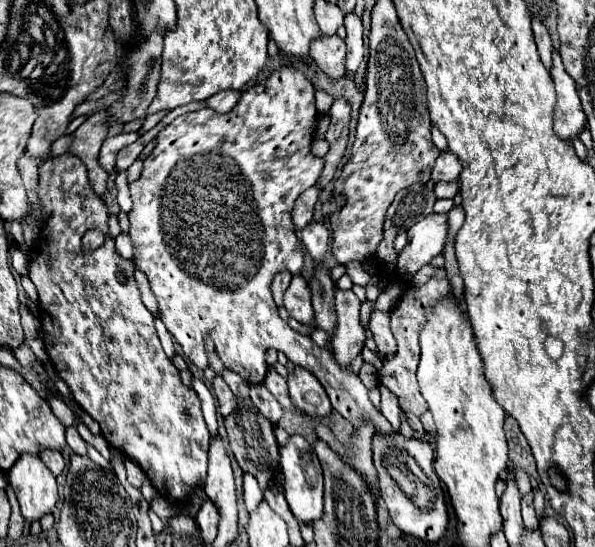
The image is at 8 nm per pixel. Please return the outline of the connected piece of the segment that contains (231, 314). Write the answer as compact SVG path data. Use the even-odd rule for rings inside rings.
M287 66L245 90L229 114L217 114L215 110L203 108L175 118L157 134L157 146L143 160L141 178L129 184L133 208L127 216L131 222L129 236L135 246L133 262L149 278L157 298L159 318L197 368L205 370L209 366L205 338L211 338L215 342L215 352L227 370L239 374L249 384L261 384L267 374L265 352L275 348L293 364L313 372L323 384L331 406L353 426L365 422L373 424L377 436L397 434L387 418L371 404L359 376L345 372L335 358L325 348L319 348L309 336L289 328L289 324L281 320L271 298L271 280L275 274L281 270L299 274L303 268L303 250L299 250L291 210L295 200L317 182L323 170L323 158L311 154L315 124L315 90L301 70Z

